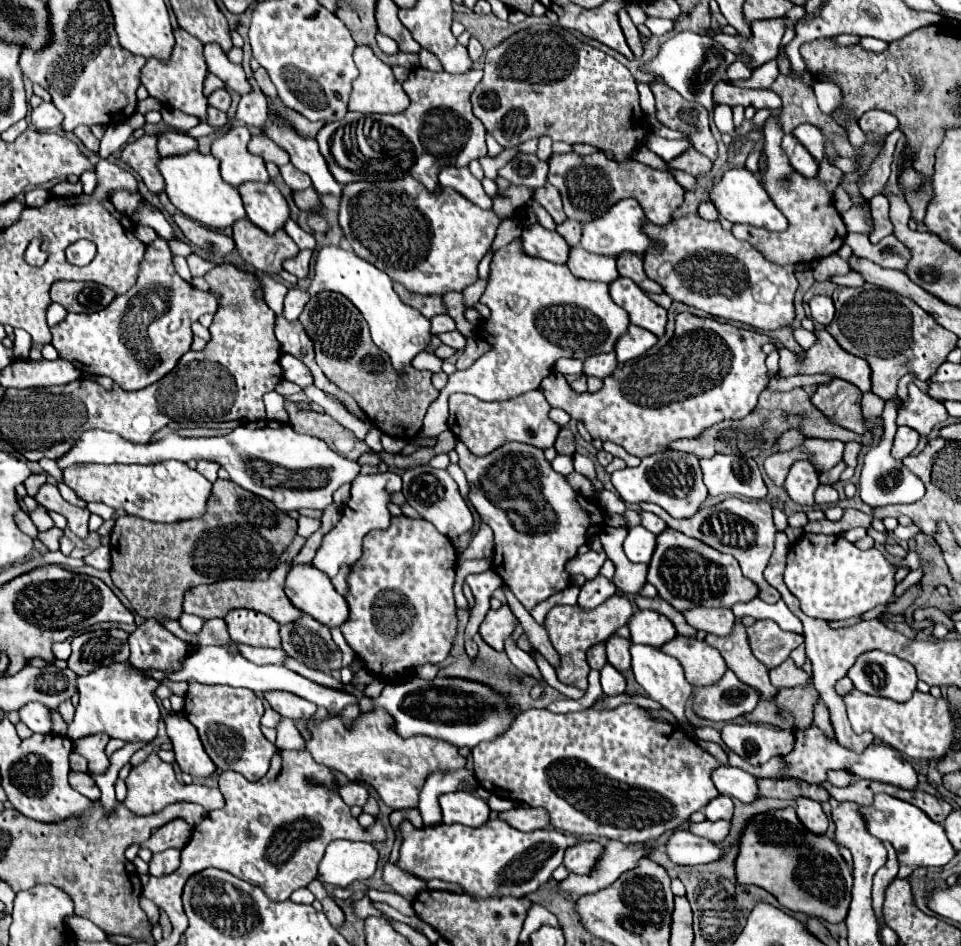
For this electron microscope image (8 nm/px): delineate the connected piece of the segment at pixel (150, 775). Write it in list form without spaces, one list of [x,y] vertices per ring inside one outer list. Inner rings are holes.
[[[151,752],[145,762],[137,764],[131,768],[127,776],[127,798],[125,798],[125,808],[129,808],[137,816],[149,816],[155,812],[161,812],[167,804],[177,801],[195,802],[201,804],[205,810],[215,810],[221,808],[221,792],[217,786],[205,786],[205,784],[179,784],[173,772],[173,766],[163,762],[157,752]]]

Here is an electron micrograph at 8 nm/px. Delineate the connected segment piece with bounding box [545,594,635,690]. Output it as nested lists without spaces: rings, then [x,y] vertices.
[[[611,596],[609,600],[605,600],[603,604],[599,604],[593,610],[585,610],[581,606],[555,606],[545,620],[549,638],[553,648],[559,652],[561,656],[561,664],[557,670],[557,678],[567,684],[567,686],[575,686],[581,690],[587,690],[587,674],[589,674],[589,664],[587,664],[587,650],[597,644],[607,640],[611,634],[615,634],[619,628],[627,626],[629,616],[633,616],[633,604],[627,596]]]

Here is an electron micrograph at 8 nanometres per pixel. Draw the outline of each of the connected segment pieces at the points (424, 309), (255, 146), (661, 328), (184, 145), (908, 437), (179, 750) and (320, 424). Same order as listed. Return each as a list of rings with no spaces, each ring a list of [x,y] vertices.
[[[395,284],[395,292],[401,296],[401,300],[405,300],[405,304],[409,304],[411,308],[417,308],[425,318],[433,318],[445,312],[443,300],[439,296],[417,296],[405,290],[401,284]]]
[[[263,134],[261,136],[253,136],[249,148],[257,156],[261,156],[265,162],[275,162],[277,166],[283,166],[283,164],[289,162],[289,154],[283,148],[279,148],[271,138],[267,138]]]
[[[621,278],[609,284],[611,298],[629,314],[631,324],[641,326],[655,336],[665,334],[665,324],[667,324],[667,310],[659,304],[655,304],[633,280]]]
[[[165,132],[159,136],[157,148],[161,156],[181,156],[185,152],[199,150],[199,142],[181,132]]]
[[[899,426],[895,440],[893,440],[891,456],[901,462],[905,456],[909,456],[917,448],[917,444],[919,444],[919,432],[913,432],[907,426]]]
[[[169,714],[165,718],[165,726],[181,772],[193,778],[211,778],[217,772],[217,766],[209,760],[193,724],[181,716]]]
[[[287,402],[287,412],[289,412],[289,426],[295,432],[303,432],[303,434],[317,436],[317,438],[325,440],[325,444],[333,452],[345,456],[347,460],[357,460],[361,454],[369,454],[369,452],[377,454],[363,440],[355,438],[353,432],[349,432],[343,426],[339,426],[327,414],[299,410],[293,402]]]

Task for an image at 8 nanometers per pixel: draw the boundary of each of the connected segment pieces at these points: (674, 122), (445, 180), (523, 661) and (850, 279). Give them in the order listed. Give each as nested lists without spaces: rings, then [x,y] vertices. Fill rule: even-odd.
[[[653,80],[649,84],[653,96],[655,96],[655,118],[669,126],[671,130],[681,130],[691,134],[691,142],[695,144],[697,152],[705,154],[711,162],[717,160],[717,142],[709,128],[709,112],[697,104],[689,102],[679,96],[679,92],[673,92],[667,84],[661,84],[661,80]]]
[[[453,166],[443,168],[439,174],[439,184],[463,194],[467,200],[471,200],[483,210],[491,210],[493,206],[493,200],[485,194],[481,182],[469,172],[469,168],[453,168]]]
[[[507,638],[507,642],[505,642],[505,652],[507,652],[509,660],[513,662],[513,666],[515,666],[519,672],[523,672],[523,674],[527,674],[527,676],[535,678],[539,684],[543,684],[543,682],[545,682],[545,680],[543,680],[543,676],[541,676],[539,666],[535,664],[535,660],[533,660],[527,652],[523,652],[521,648],[517,648],[517,646],[513,644],[513,640],[511,640],[511,638]]]
[[[850,271],[849,274],[844,276],[834,276],[830,279],[830,281],[840,286],[847,287],[859,287],[865,284],[865,281],[862,276],[854,271]]]

